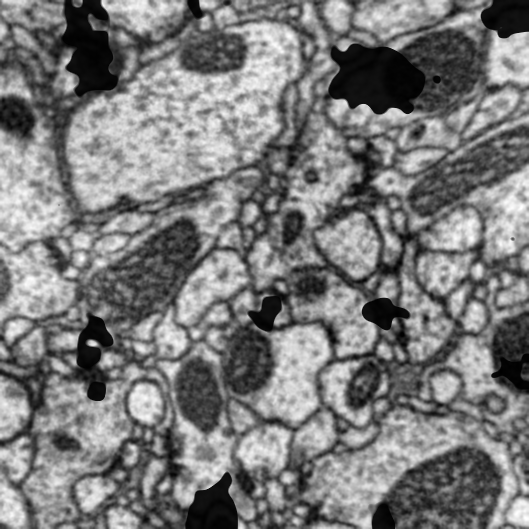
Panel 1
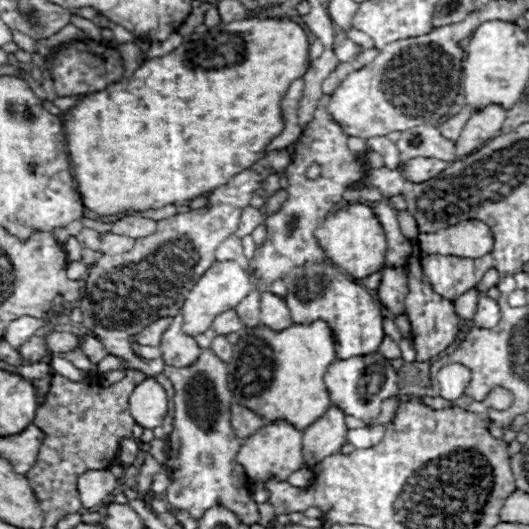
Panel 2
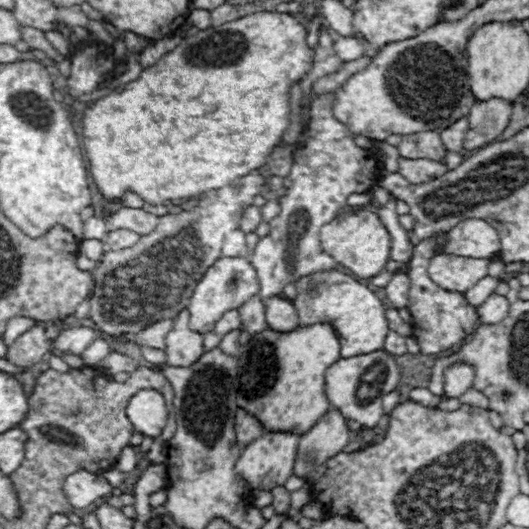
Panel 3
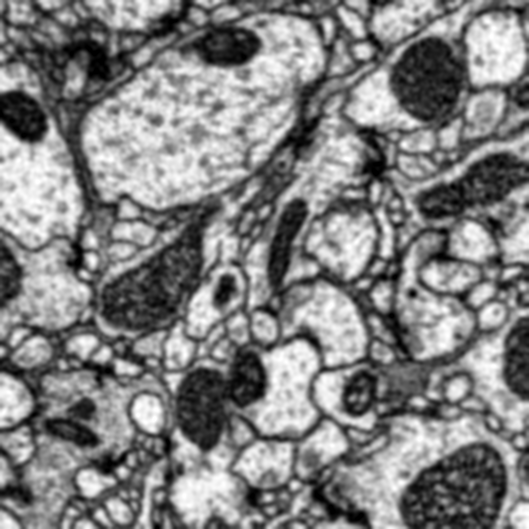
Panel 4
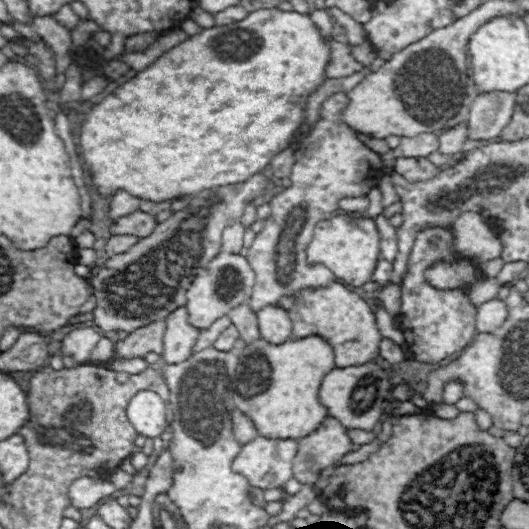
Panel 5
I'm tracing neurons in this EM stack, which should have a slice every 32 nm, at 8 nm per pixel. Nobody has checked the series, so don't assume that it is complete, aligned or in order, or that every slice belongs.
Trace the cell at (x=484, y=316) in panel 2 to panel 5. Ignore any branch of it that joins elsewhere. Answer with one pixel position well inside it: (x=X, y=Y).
(x=492, y=315)

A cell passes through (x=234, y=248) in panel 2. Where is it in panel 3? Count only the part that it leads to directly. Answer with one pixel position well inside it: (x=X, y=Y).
(x=235, y=247)

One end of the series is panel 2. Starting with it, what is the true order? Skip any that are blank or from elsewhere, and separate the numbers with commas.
2, 1, 3, 4, 5

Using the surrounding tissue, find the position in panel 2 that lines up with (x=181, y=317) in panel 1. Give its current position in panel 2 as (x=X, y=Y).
(x=189, y=325)

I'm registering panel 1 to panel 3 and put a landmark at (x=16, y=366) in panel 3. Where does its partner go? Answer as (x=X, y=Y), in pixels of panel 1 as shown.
(x=17, y=368)

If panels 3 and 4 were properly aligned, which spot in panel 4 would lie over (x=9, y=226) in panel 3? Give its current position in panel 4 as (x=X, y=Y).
(x=6, y=237)

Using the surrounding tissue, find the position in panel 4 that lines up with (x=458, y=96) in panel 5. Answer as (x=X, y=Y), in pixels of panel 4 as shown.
(x=454, y=90)

